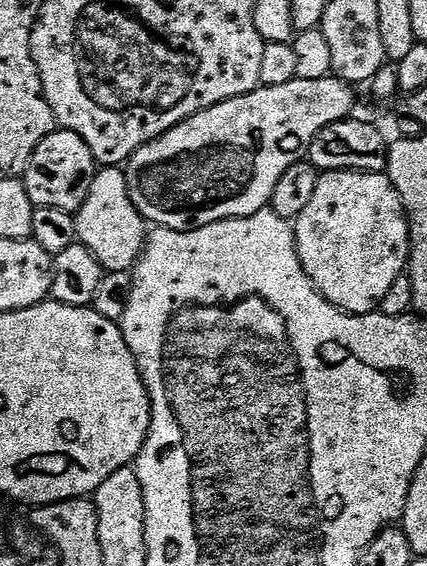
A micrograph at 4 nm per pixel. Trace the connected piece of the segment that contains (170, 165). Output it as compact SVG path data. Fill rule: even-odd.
M330 74L318 80L295 79L287 82L287 86L260 87L253 92L248 92L246 96L236 96L227 102L211 106L207 110L187 118L182 124L175 125L174 128L167 130L159 138L147 142L142 148L133 152L132 158L123 168L131 194L131 202L135 202L135 206L141 211L141 215L145 217L146 221L153 223L154 220L154 225L170 228L176 232L188 232L191 228L202 228L220 220L238 220L244 216L254 216L256 212L262 211L268 205L279 178L283 178L283 174L287 174L289 167L298 163L299 158L308 153L311 142L320 134L322 128L344 120L352 113L349 111L353 108L353 92L354 89L346 84L344 80L339 80L336 76Z

